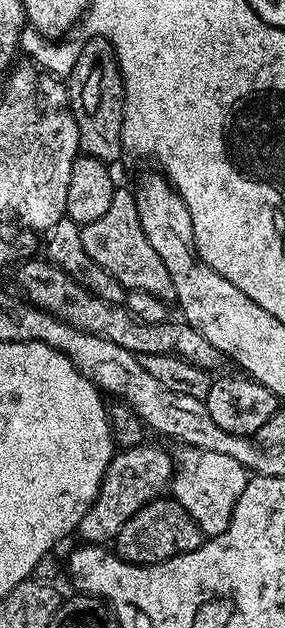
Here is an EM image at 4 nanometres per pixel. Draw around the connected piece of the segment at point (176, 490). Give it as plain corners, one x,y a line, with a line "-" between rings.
206,453
200,458
201,469
194,473
181,473
173,485
172,496
197,521
206,538
217,537
228,531
234,509
238,506
245,484
251,480
245,466
240,465
231,455

